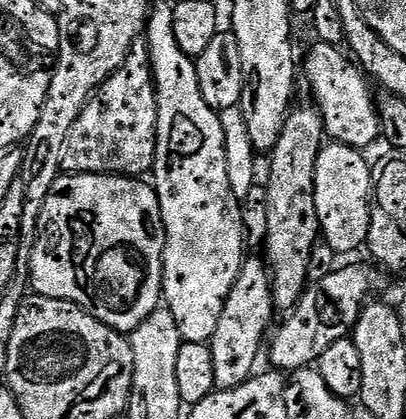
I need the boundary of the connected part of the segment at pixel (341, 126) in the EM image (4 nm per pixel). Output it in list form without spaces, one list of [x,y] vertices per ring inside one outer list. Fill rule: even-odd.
[[[314,41],[312,45],[305,58],[305,66],[303,62],[303,78],[313,89],[312,101],[320,109],[326,135],[332,141],[342,142],[355,150],[368,151],[368,146],[381,138],[375,94],[369,91],[370,79],[341,46],[319,41]]]

